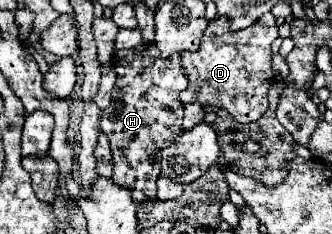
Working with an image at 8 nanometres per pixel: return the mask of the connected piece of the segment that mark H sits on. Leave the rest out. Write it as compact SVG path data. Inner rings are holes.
M143 43L133 49L117 51L115 57L119 63L113 63L117 73L117 83L113 89L111 105L101 113L101 131L109 137L111 153L113 153L113 181L123 187L139 189L149 199L155 197L155 181L161 173L161 151L175 143L175 139L183 133L181 121L183 121L183 103L179 101L179 93L187 87L187 81L183 77L181 59L179 53L173 53L169 59L163 59L159 49L153 43Z

